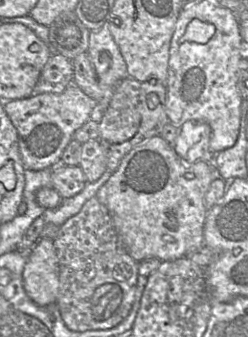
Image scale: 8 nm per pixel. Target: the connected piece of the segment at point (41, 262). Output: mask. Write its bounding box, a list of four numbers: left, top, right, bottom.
[23,238,59,306]

